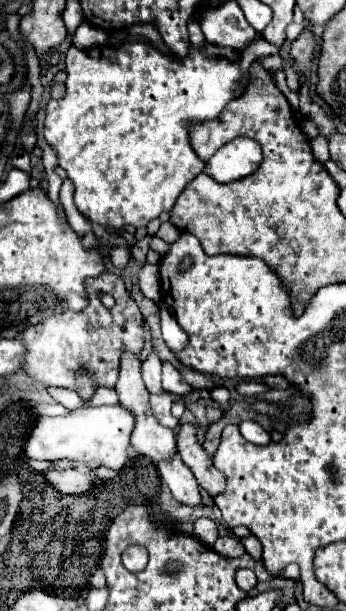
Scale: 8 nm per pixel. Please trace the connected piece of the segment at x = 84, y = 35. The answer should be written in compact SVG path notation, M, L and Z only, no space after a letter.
M83 22L75 34L73 34L73 40L71 44L79 50L85 50L85 48L91 48L91 46L101 46L103 42L107 40L107 32L89 24L89 22Z

